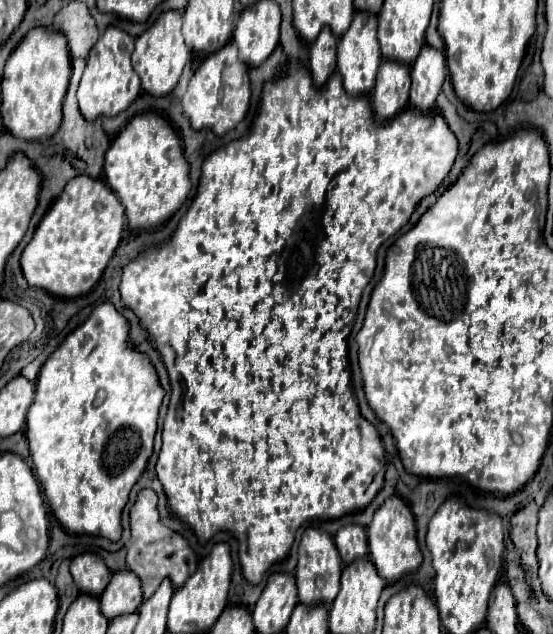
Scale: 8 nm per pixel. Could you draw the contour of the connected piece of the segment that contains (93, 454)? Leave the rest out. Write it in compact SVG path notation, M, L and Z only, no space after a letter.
M110 302L100 304L44 362L36 380L36 396L26 416L26 438L36 478L66 532L102 536L110 542L120 540L122 510L152 454L162 398L164 390L154 366L130 346L128 322Z

